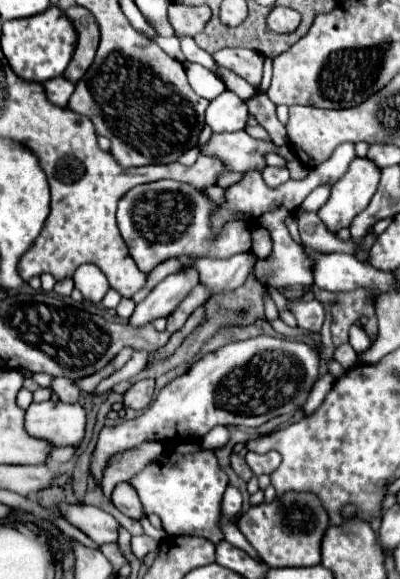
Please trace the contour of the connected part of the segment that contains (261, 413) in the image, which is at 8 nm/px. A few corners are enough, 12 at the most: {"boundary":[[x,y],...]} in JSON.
{"boundary":[[228,343],[136,419],[100,431],[90,473],[160,439],[260,427],[304,407],[320,351]]}

